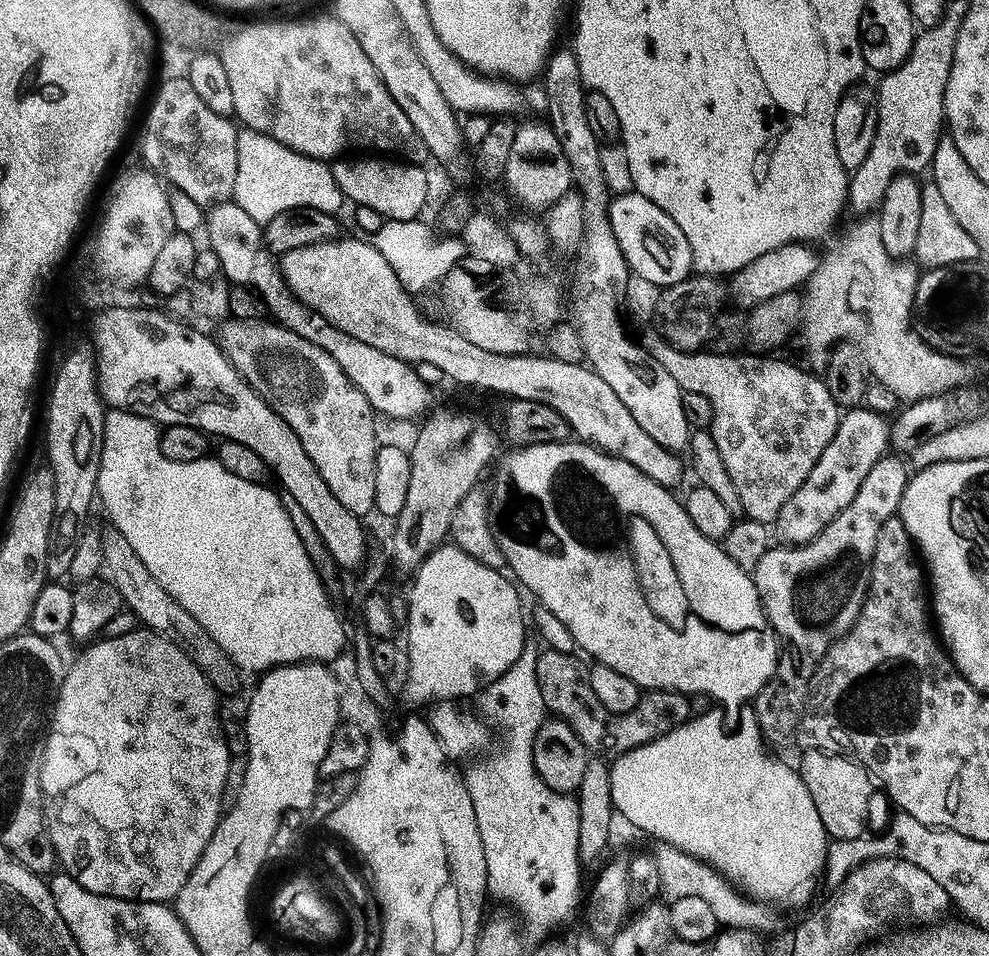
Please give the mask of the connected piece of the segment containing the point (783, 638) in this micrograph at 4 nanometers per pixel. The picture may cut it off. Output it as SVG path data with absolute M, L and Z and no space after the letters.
M886 454L876 462L862 486L858 486L854 502L818 538L795 546L769 547L758 566L750 570L768 627L775 630L780 643L776 672L754 701L756 721L765 741L780 744L797 731L818 662L822 662L833 642L845 636L858 618L868 592L868 570L872 566L878 530L882 530L882 522L899 513L902 494L908 485L908 468L901 460L897 455Z

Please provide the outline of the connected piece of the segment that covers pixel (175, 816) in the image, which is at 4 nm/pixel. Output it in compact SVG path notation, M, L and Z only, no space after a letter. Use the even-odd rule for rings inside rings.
M137 630L118 638L100 638L89 643L88 648L76 661L67 665L60 693L56 695L56 707L52 709L48 735L44 742L44 757L40 767L40 785L44 795L44 822L48 826L48 837L56 852L59 867L69 876L94 894L106 894L123 900L141 900L162 904L175 901L176 895L186 886L186 878L198 866L198 858L206 850L220 817L223 784L230 753L220 729L218 693L175 639L168 639L159 632ZM96 786L96 800L84 800L76 794Z

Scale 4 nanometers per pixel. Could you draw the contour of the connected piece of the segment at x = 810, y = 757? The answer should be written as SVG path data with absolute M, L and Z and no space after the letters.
M808 750L803 753L800 764L798 763L798 771L800 776L804 779L806 790L810 790L810 798L814 798L814 806L818 809L818 818L822 818L822 826L827 830L829 837L832 840L859 840L865 835L864 827L868 824L868 807L872 804L872 784L874 788L874 780L870 775L868 769L862 767L861 764L856 763L855 760L835 752L817 752L815 750Z

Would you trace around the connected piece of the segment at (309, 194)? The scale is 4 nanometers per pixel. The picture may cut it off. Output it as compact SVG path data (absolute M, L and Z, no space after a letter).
M241 127L237 134L237 156L237 178L232 195L236 204L261 226L270 223L276 215L296 208L336 214L340 207L345 207L342 190L338 182L334 182L334 174L325 161L298 154L290 146L282 146L282 142L246 127Z

